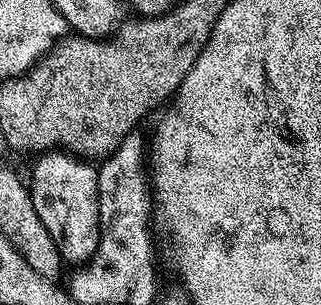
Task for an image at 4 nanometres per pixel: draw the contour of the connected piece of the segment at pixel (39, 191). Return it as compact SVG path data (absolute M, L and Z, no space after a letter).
M65 150L45 151L33 162L34 171L28 177L28 187L37 215L51 233L63 263L85 264L96 252L100 240L97 169L87 159Z

